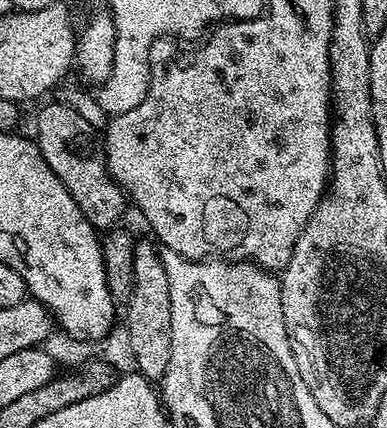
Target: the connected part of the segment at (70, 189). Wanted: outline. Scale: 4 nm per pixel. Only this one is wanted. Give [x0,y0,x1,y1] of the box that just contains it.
[34,101,126,233]

